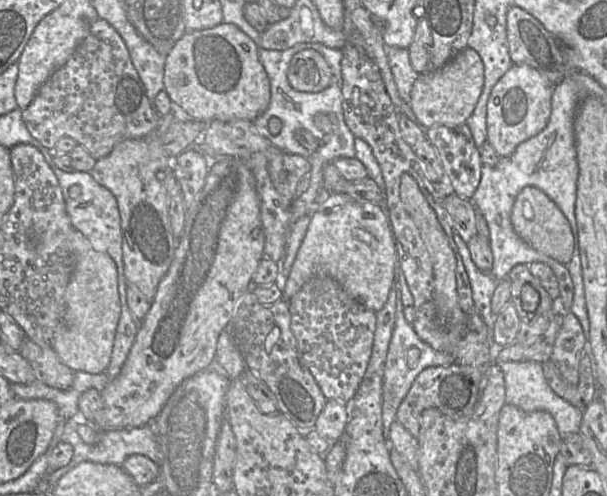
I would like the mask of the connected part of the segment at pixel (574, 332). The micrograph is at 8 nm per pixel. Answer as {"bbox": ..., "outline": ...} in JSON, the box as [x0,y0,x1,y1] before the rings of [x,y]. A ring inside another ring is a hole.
{"bbox":[550,312,586,385],"outline":[[[571,312],[563,316],[550,360],[570,385],[578,383],[580,359],[585,355],[586,338],[579,320]]]}

